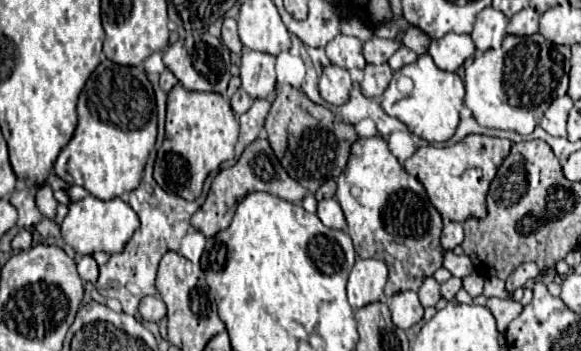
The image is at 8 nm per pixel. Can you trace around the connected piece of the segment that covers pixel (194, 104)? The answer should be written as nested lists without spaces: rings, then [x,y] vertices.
[[[177,83],[167,97],[165,147],[161,147],[161,157],[155,159],[155,181],[167,193],[195,201],[201,195],[205,177],[219,169],[223,161],[233,159],[237,135],[239,123],[223,95],[187,91]]]

